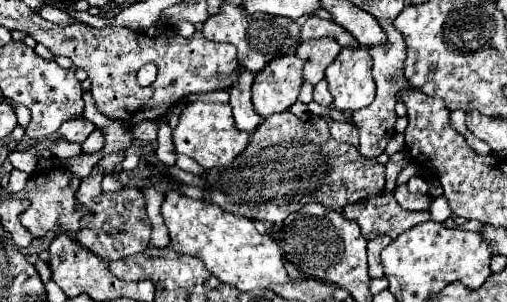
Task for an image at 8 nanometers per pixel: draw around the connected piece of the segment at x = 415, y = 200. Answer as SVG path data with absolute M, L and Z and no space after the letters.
M407 184L397 186L393 194L395 194L399 206L405 208L405 210L427 210L429 204L431 204L425 194L411 194L411 192L407 190Z

